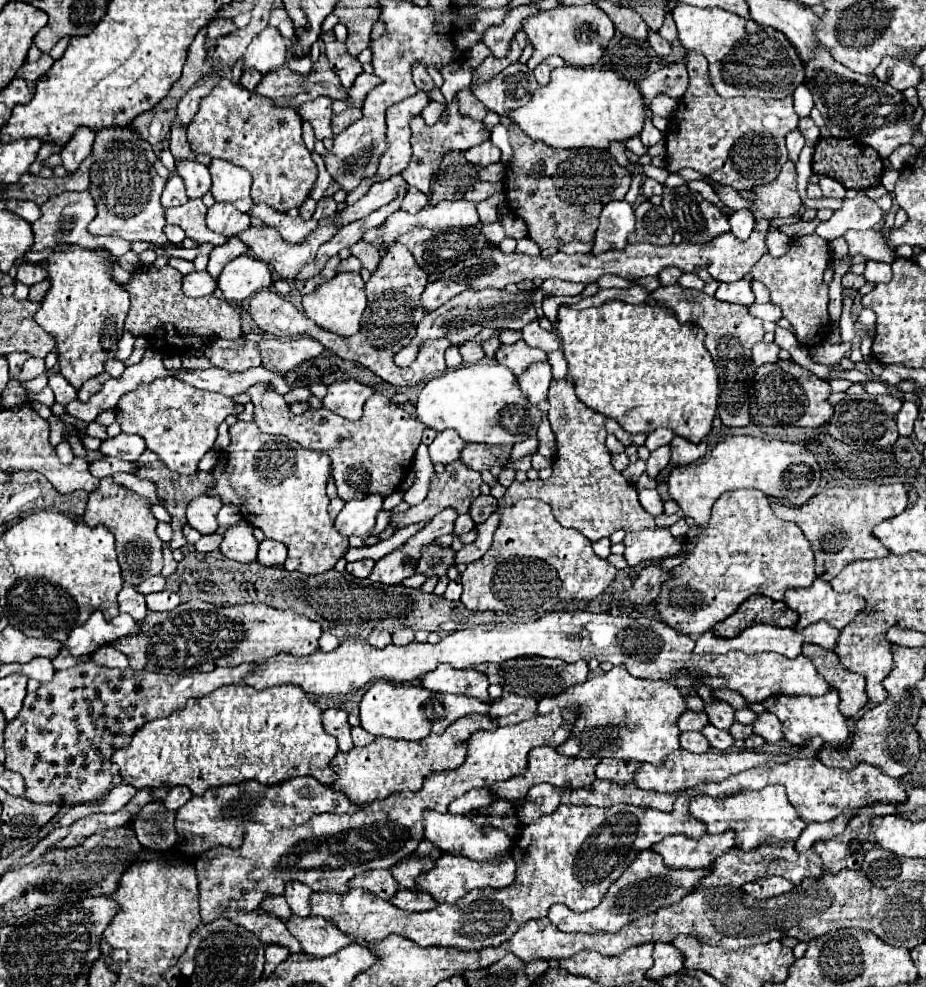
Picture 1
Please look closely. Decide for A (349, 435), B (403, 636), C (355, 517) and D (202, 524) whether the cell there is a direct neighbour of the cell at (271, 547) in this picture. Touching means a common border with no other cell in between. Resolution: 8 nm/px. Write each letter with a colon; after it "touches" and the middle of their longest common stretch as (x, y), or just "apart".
A: apart
B: apart
C: apart
D: apart

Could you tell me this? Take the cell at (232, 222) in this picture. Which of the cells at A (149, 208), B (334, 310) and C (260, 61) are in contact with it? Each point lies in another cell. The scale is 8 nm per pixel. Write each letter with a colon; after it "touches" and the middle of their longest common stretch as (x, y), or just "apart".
A: apart
B: apart
C: apart

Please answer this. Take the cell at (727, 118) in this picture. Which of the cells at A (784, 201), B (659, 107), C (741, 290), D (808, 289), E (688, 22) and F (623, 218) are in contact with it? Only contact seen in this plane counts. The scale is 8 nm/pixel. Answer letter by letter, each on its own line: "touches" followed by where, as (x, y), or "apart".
A: touches (772, 179)
B: touches (673, 110)
C: apart
D: apart
E: touches (733, 96)
F: apart

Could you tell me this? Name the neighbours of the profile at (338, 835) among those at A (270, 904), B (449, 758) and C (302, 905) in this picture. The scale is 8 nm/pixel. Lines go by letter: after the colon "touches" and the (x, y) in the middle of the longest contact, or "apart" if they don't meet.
A: touches (269, 895)
B: touches (434, 771)
C: touches (300, 882)

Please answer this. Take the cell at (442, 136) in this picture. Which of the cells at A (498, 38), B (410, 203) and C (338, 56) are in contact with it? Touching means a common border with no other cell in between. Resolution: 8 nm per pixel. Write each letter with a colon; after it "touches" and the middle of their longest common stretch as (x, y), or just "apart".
A: apart
B: touches (419, 189)
C: apart

